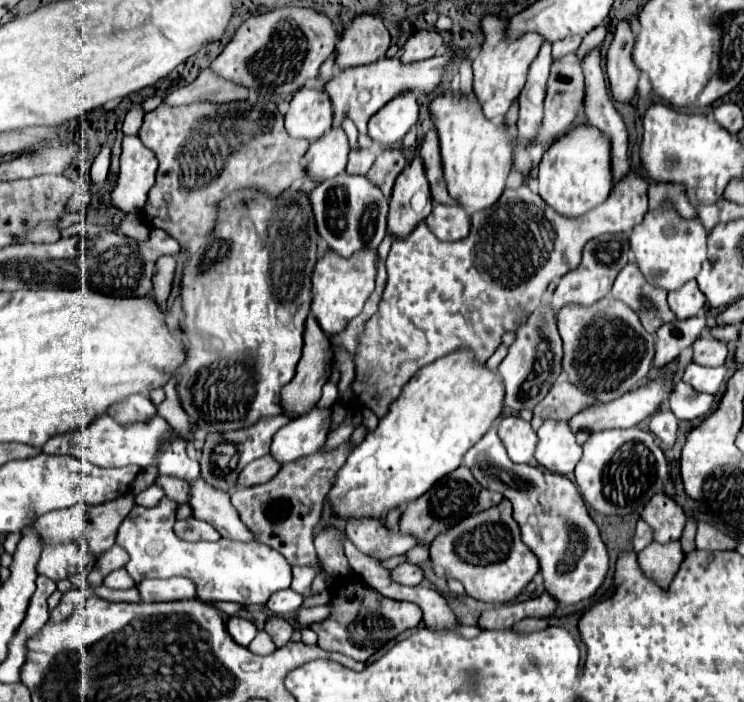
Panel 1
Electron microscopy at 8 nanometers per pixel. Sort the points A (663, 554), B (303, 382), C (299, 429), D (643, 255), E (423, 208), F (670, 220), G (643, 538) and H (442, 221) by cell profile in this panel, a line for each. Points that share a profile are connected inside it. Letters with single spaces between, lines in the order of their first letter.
A
B
C
D F
E
G
H

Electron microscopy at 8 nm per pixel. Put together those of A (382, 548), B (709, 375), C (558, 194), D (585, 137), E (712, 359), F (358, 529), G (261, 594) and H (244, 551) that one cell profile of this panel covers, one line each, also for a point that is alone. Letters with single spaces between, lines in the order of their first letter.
A F
B
C D
E
G H

